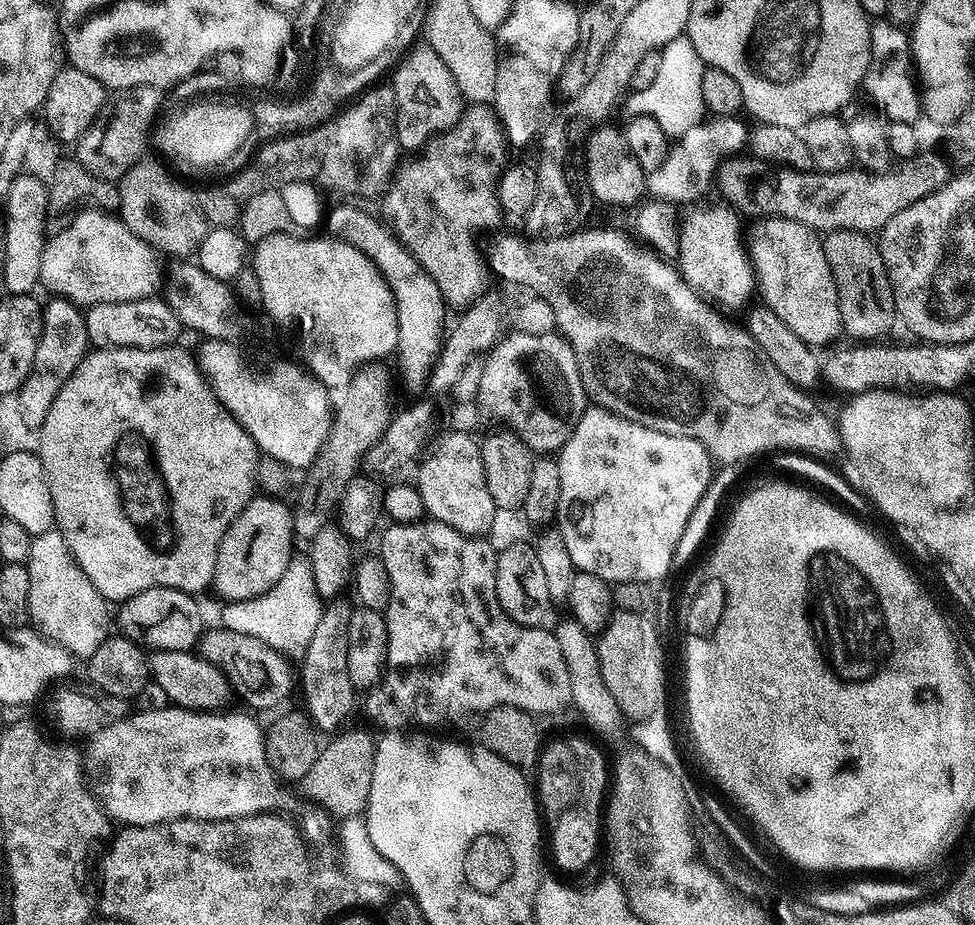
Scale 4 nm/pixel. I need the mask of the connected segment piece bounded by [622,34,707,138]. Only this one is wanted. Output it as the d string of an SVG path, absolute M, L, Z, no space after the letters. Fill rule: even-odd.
M686 34L674 38L660 50L658 75L653 85L648 86L644 92L627 95L622 104L622 112L624 108L627 119L654 117L670 138L680 136L705 119L707 108L702 98L702 74L705 67L704 59L694 50L694 44Z

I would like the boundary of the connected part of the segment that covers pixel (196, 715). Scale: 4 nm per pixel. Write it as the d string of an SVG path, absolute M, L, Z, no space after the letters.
M163 706L164 708L148 708L145 712L133 711L124 719L101 729L87 741L88 749L83 749L82 763L86 783L93 796L100 802L108 819L120 826L154 826L165 824L171 820L229 820L243 816L259 816L267 813L276 804L276 784L278 777L272 771L264 749L265 729L252 716L246 716L233 710L201 710L192 712L189 708Z

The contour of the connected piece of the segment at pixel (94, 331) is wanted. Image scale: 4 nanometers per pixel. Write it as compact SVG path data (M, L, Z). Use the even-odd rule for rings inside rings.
M145 298L143 300L131 300L130 302L102 302L91 305L84 312L86 322L86 334L89 345L93 349L98 348L166 348L177 343L176 340L182 333L180 319L174 314L174 310L163 299Z

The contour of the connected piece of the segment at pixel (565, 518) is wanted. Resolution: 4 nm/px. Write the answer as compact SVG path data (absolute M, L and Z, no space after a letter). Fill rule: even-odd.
M588 406L585 407L578 426L574 426L574 434L570 434L570 438L564 443L564 447L560 449L558 463L562 474L562 494L558 502L555 523L562 534L562 542L566 542L566 550L570 550L570 558L579 571L598 574L598 578L608 581L613 586L631 580L651 585L652 580L660 580L667 572L671 573L673 571L672 559L674 558L675 547L678 546L679 539L682 538L682 534L686 530L694 506L698 504L714 473L714 461L701 444L694 442L694 438L662 434L658 430L638 426L638 422L630 422L605 408Z

